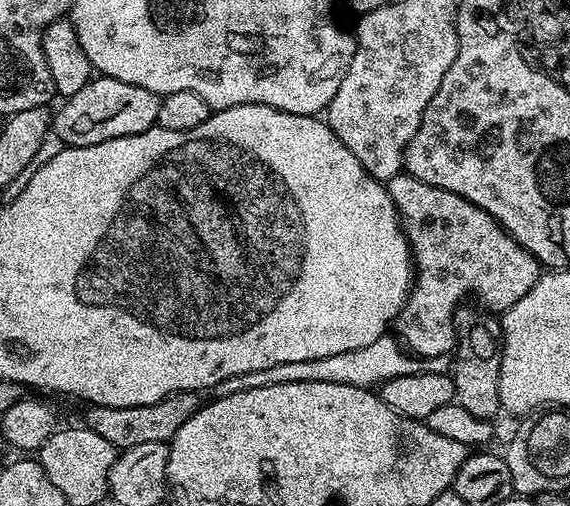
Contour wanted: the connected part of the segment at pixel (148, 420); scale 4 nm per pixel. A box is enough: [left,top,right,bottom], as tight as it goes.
[85,390,200,451]

